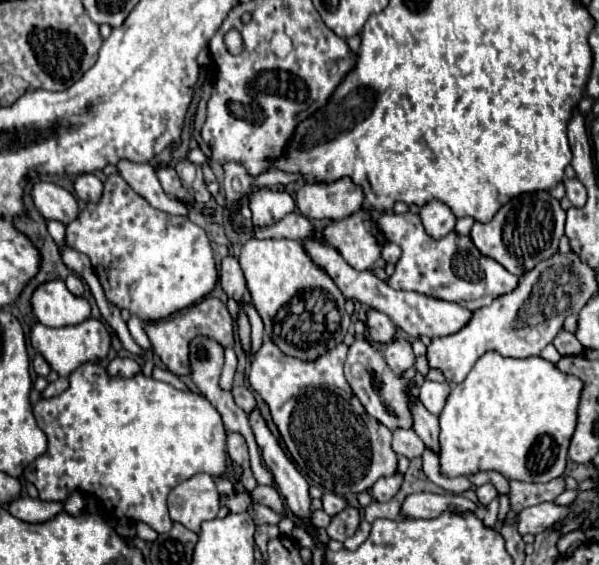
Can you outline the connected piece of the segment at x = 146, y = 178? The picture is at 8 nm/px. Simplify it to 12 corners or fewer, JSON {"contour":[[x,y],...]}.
{"contour":[[120,161],[124,181],[152,207],[186,217],[168,197],[148,163]]}

